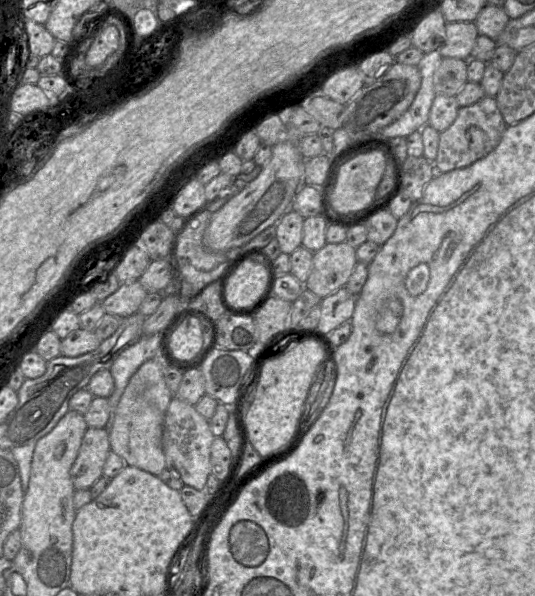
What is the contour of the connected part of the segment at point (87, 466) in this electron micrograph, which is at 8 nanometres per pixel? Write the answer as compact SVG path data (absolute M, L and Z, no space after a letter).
M88 427L70 476L75 490L90 489L103 475L103 467L110 451L109 435L105 428Z

